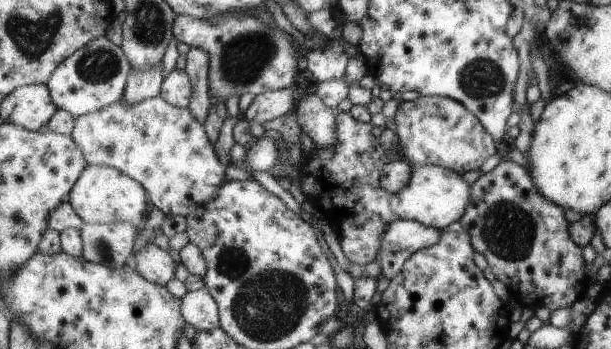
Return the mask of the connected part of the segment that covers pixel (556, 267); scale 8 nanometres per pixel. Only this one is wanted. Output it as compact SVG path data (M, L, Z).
M509 159L501 160L499 164L489 172L481 174L471 187L471 200L465 214L460 220L470 232L475 249L486 257L492 273L494 273L495 277L504 283L510 291L510 297L514 305L530 308L532 310L536 310L538 307L547 307L551 311L556 311L556 309L560 309L560 307L571 308L574 301L583 297L584 291L586 291L591 279L588 274L586 274L586 261L584 261L582 246L579 246L573 240L573 235L570 233L571 223L568 223L568 219L566 219L566 211L564 211L564 208L550 201L545 195L542 195L538 191L537 185L528 168L518 165L518 163Z

